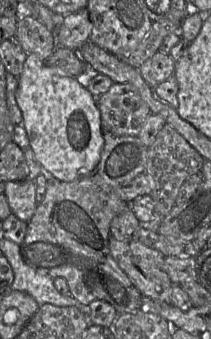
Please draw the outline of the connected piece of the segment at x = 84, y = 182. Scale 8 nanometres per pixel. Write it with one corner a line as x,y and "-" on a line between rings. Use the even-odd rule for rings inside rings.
103,131
103,137
104,145
99,163
89,175
65,182
42,168
42,174
47,178
46,191
27,223
26,235
20,249
23,260
31,267
52,278
65,278
70,295
81,305
88,306
94,300
103,300
120,314
141,308
142,295
110,253
110,223
116,215
129,208
129,203
118,196
118,190
122,183
127,183
144,172
148,147
142,144
138,136
117,136

